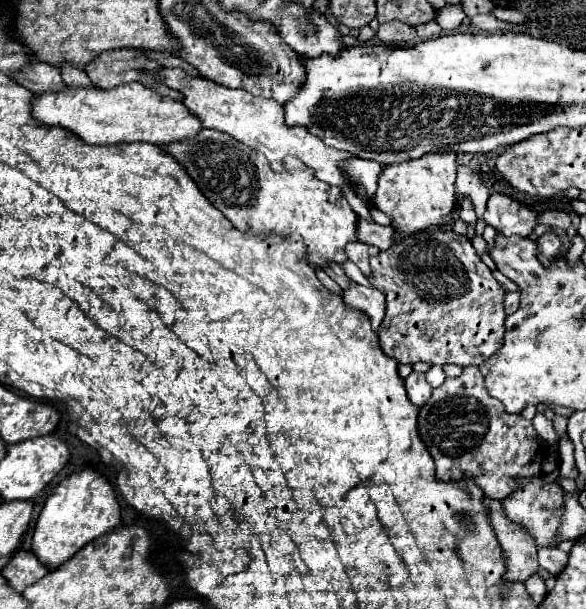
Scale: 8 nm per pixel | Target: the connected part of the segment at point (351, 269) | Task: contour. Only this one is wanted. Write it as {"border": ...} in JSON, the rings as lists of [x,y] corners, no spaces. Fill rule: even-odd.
{"border":[[[347,261],[346,263],[342,264],[342,268],[344,269],[344,272],[352,281],[366,286],[366,287],[372,287],[372,284],[367,280],[367,278],[361,273],[361,271],[358,269],[358,267],[351,261]]]}

